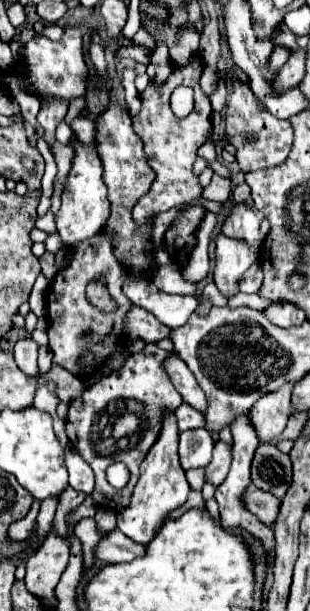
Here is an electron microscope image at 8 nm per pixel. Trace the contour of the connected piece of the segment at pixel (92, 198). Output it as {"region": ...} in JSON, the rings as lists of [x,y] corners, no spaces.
{"region":[[[76,143],[76,157],[72,161],[72,169],[68,173],[66,189],[62,193],[62,207],[56,215],[56,227],[62,237],[62,243],[72,247],[78,245],[82,239],[90,239],[102,231],[110,217],[110,201],[106,197],[106,185],[102,181],[102,163],[92,147],[84,147]]]}

